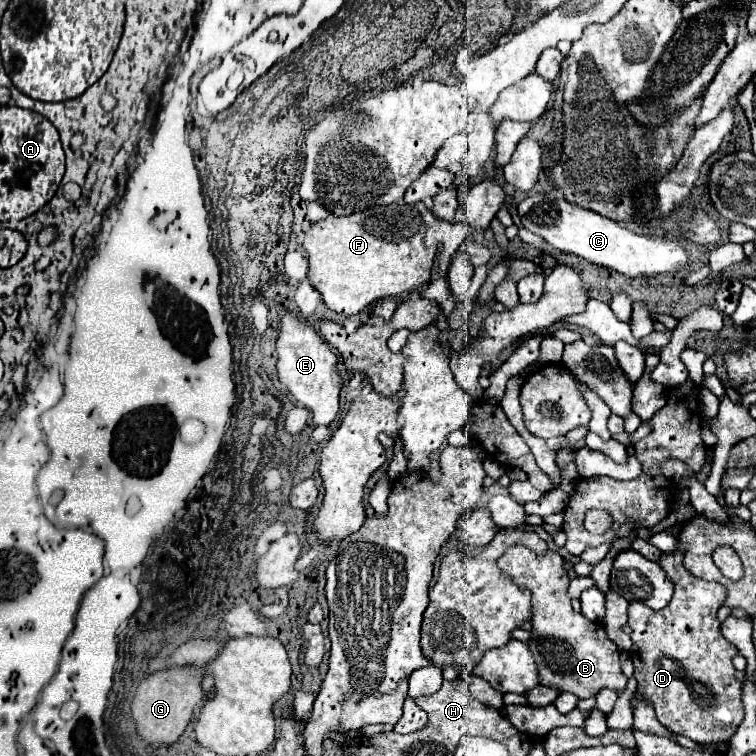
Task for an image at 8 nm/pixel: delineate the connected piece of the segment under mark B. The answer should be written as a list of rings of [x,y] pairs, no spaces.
[[[511,546],[499,558],[501,574],[515,586],[531,592],[531,636],[527,644],[539,670],[539,684],[559,692],[571,692],[577,698],[591,698],[601,688],[619,692],[627,686],[627,678],[621,672],[619,650],[615,642],[607,638],[601,622],[589,622],[581,612],[573,612],[567,594],[571,578],[563,562],[565,560],[551,548],[533,552],[525,546]]]

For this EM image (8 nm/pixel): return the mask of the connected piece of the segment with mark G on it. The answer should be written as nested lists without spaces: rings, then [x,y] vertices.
[[[185,666],[185,668],[169,668],[169,670],[155,672],[137,686],[135,698],[131,702],[131,716],[135,722],[135,730],[147,744],[171,746],[187,728],[193,708],[203,700],[205,694],[201,688],[197,668]]]

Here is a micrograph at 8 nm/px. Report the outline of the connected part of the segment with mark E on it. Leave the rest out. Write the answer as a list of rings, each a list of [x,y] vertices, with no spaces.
[[[289,312],[283,316],[283,326],[277,338],[277,374],[289,394],[313,414],[313,426],[329,426],[339,412],[339,392],[343,382],[335,362],[339,362],[337,356],[313,326],[303,324],[303,320]]]

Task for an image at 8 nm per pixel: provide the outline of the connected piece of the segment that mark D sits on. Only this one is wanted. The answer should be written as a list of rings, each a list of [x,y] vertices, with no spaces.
[[[677,534],[677,548],[671,554],[661,554],[661,568],[675,584],[675,592],[671,602],[663,610],[651,610],[641,602],[629,604],[629,620],[631,626],[631,660],[635,664],[635,680],[639,692],[651,700],[657,720],[667,726],[669,730],[691,738],[693,742],[723,742],[737,732],[743,720],[743,704],[741,704],[741,680],[733,668],[731,658],[737,650],[721,636],[721,624],[717,620],[717,610],[723,606],[727,598],[727,590],[723,584],[705,582],[701,578],[691,576],[683,566],[683,552],[685,546]]]

